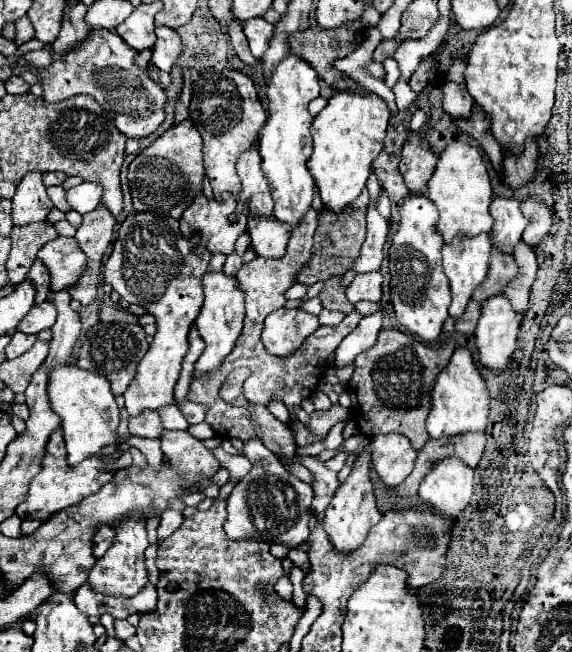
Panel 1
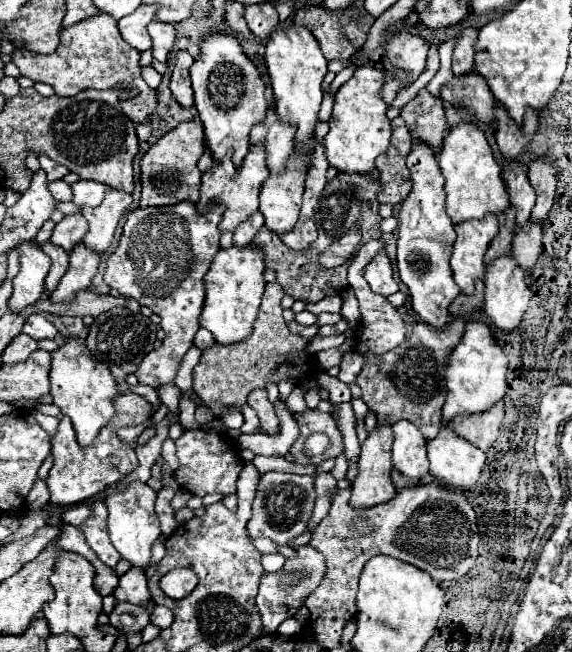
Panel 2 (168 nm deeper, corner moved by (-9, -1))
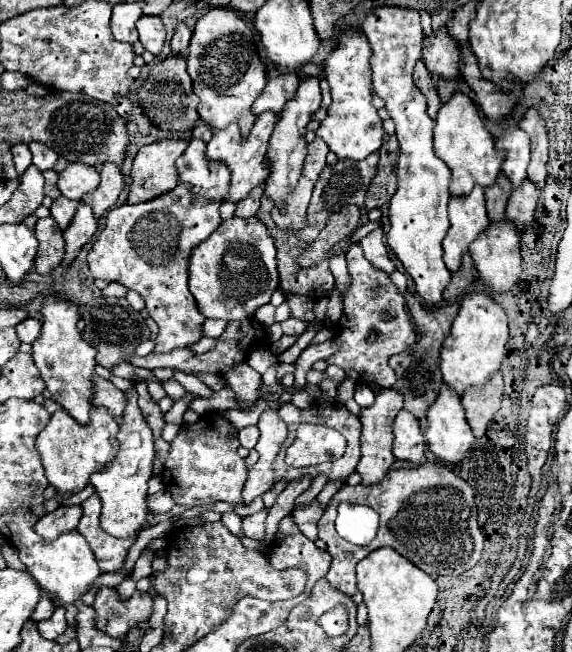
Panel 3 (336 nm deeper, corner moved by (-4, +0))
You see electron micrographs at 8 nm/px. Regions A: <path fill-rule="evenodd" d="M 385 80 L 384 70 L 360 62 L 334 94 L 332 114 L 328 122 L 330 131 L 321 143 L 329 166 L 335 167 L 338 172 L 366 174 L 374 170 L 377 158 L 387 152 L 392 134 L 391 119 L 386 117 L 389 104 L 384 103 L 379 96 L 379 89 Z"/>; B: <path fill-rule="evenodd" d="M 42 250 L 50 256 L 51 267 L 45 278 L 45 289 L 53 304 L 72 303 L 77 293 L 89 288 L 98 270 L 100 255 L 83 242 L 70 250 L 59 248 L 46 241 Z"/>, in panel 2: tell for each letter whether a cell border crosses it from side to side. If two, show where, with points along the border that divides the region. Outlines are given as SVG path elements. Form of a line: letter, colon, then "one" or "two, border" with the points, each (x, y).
A: one
B: two, border (69, 252), (66, 271), (50, 294)

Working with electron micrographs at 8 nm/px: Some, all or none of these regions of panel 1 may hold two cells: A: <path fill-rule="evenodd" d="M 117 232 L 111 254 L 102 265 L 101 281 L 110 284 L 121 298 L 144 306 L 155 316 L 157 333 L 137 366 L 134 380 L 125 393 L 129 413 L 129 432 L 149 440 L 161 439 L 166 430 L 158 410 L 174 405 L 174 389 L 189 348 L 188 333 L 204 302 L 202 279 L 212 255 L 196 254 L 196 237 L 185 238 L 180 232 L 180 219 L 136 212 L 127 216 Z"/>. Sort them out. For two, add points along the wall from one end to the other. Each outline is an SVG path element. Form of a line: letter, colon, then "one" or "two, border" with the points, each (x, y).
A: two, border (157, 411), (145, 410), (129, 417)

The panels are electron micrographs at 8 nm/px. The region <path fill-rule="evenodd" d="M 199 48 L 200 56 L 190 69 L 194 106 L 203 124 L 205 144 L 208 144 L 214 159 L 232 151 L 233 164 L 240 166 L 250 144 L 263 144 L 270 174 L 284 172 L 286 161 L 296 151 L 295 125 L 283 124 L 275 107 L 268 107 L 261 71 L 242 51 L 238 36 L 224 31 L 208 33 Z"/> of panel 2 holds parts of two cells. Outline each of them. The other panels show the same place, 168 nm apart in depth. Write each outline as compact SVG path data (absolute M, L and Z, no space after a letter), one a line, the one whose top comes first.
M227 32L208 33L199 45L200 56L190 69L194 106L198 110L205 144L208 144L214 159L226 152L233 152L233 164L240 166L250 148L250 131L253 125L266 117L266 85L261 79L261 71L248 55L242 51L238 36Z
M273 106L268 107L263 121L253 125L249 138L251 144L263 144L270 174L279 174L284 172L290 154L296 151L294 136L295 125L283 124Z

